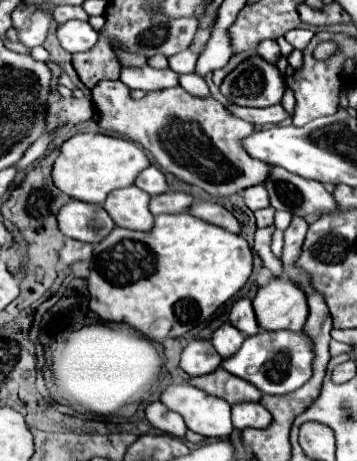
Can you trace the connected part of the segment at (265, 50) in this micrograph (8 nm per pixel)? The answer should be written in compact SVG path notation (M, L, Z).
M266 39L266 41L262 41L262 43L256 47L256 53L258 53L260 57L264 57L266 61L276 63L276 61L278 61L278 55L280 55L280 47L278 47L276 41Z

